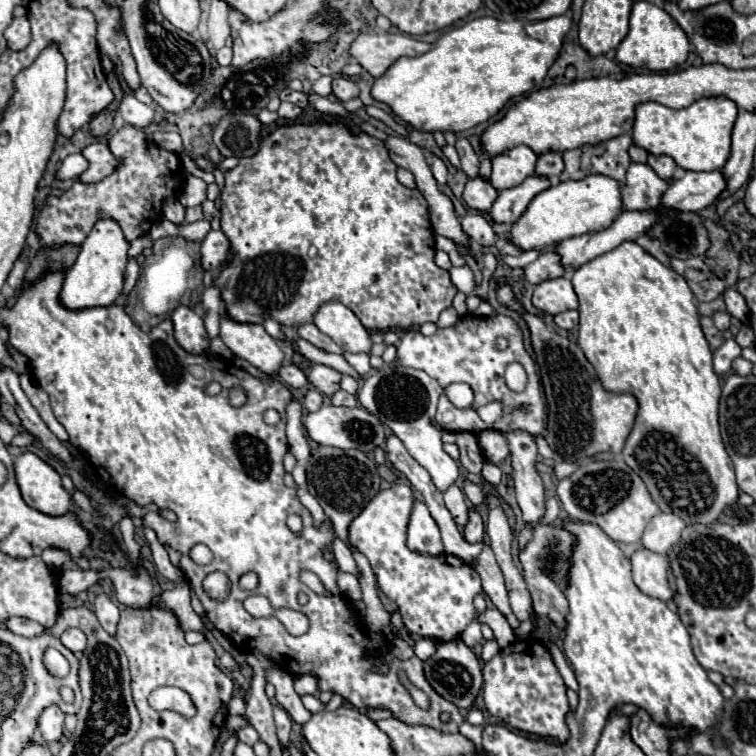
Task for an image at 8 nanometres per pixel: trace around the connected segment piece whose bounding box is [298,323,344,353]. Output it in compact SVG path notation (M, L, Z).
M314 323L300 325L300 327L298 327L298 335L300 335L302 339L306 339L308 343L312 343L314 347L324 349L324 351L328 351L328 353L344 353L344 351L342 351L328 335L324 335Z

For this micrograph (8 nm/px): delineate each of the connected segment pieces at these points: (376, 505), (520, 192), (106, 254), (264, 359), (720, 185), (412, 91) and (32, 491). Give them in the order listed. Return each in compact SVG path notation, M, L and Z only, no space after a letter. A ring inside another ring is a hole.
M392 485L380 491L350 525L350 543L368 557L380 591L398 605L404 625L418 637L430 637L438 643L452 641L476 619L494 631L502 649L512 645L516 639L512 627L496 607L484 613L476 611L474 597L482 591L482 585L478 573L468 563L446 555L426 557L406 547L406 527L414 501L410 485Z
M532 175L518 187L500 191L490 209L492 221L502 225L514 223L514 219L518 219L522 211L526 211L526 203L530 203L530 199L534 199L534 195L538 195L538 191L544 191L546 187L550 187L548 179L534 179Z
M110 219L98 221L94 225L94 231L90 231L88 239L82 243L74 265L64 275L64 283L60 289L60 303L70 311L112 305L122 293L124 271L128 261L126 253L128 253L128 241L124 239L118 223Z
M220 319L220 337L226 347L266 375L276 375L284 363L284 353L262 325L242 325Z
M686 171L680 181L674 181L668 187L662 203L666 203L666 207L678 207L680 211L702 211L716 201L724 187L726 181L722 179L722 171Z
M572 9L540 23L472 19L444 33L428 53L400 57L374 81L370 95L418 131L466 131L492 119L512 97L542 83L570 25Z
M34 453L16 457L16 481L24 501L46 515L60 517L70 511L70 493L64 491L60 475Z

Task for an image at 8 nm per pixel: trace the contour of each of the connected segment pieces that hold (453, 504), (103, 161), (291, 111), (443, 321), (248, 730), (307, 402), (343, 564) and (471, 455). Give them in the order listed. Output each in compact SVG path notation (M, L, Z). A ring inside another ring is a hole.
M452 485L444 491L444 503L446 503L446 507L452 513L456 523L468 521L468 501L466 501L464 491L458 485Z
M96 141L92 145L88 145L82 155L88 161L88 169L78 177L78 181L82 183L98 183L104 177L108 177L114 167L118 165L118 159L114 159L114 155L110 155L110 149L106 147L104 141Z
M282 103L280 109L278 109L278 115L284 117L284 119L296 119L298 115L302 115L302 109L294 103Z
M448 307L448 309L444 309L442 313L440 313L440 319L436 321L436 325L442 329L442 327L450 327L450 325L454 325L458 321L458 313L456 313L456 309L454 307Z
M250 725L242 727L242 729L240 729L236 735L238 735L238 739L240 739L242 743L246 743L246 745L250 745L250 747L252 747L252 745L254 745L254 743L260 739L260 737L256 735L256 731L254 731Z
M310 389L310 391L306 393L306 397L304 397L304 409L306 409L306 411L318 411L322 403L324 403L324 397L322 397L322 393L318 393L316 389Z
M336 539L336 541L334 541L332 553L334 553L336 561L338 561L338 567L340 567L340 571L344 571L344 573L352 573L352 575L356 575L356 577L360 579L358 565L356 565L356 561L354 561L354 557L352 557L350 549L348 549L348 547L346 547L346 545L344 545L340 539Z
M458 433L458 441L456 445L460 447L460 463L464 469L468 469L474 475L480 475L484 457L482 451L476 443L476 437L472 433Z

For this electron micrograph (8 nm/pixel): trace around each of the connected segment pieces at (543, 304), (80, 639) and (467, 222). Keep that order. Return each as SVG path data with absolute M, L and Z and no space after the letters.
M558 277L536 285L532 295L532 305L544 313L556 315L568 309L578 309L578 297L574 295L570 279Z
M66 629L66 631L62 633L60 641L62 641L62 645L64 645L66 649L70 649L72 653L82 653L84 647L86 647L86 635L84 635L82 631L78 631L78 629Z
M470 211L468 215L464 215L460 219L460 225L462 225L462 231L468 235L472 245L492 247L496 243L496 233L494 233L492 225L480 213Z

